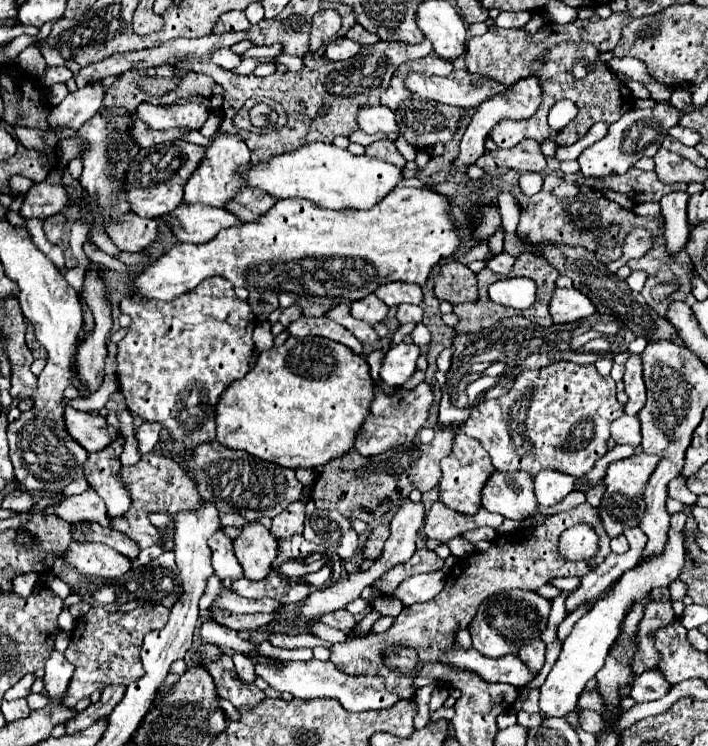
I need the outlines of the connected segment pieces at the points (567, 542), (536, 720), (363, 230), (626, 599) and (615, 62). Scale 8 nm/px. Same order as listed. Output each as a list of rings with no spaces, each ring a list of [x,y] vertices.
[[[587,524],[569,528],[559,542],[559,554],[567,560],[589,560],[597,552],[597,534]]]
[[[521,710],[519,716],[517,716],[517,722],[525,728],[539,728],[541,722],[543,722],[543,716],[541,714],[527,714],[527,712]]]
[[[395,188],[393,192],[389,192],[381,202],[377,202],[371,210],[327,210],[327,208],[317,208],[313,206],[311,202],[293,202],[293,200],[281,200],[277,202],[273,208],[269,208],[263,216],[259,216],[255,222],[245,222],[241,226],[231,226],[231,228],[223,228],[213,240],[205,242],[205,244],[183,244],[183,242],[177,242],[171,250],[167,250],[165,254],[161,254],[159,258],[155,258],[147,268],[143,268],[133,280],[131,284],[127,286],[127,296],[129,298],[145,298],[145,300],[173,300],[189,290],[193,290],[199,282],[203,282],[205,278],[209,276],[221,276],[221,278],[227,278],[233,286],[245,286],[249,292],[269,292],[269,294],[293,294],[293,298],[297,302],[301,300],[311,300],[311,302],[319,302],[319,304],[331,304],[331,306],[337,306],[341,302],[345,304],[351,304],[355,302],[357,298],[363,298],[367,296],[369,292],[375,292],[381,284],[385,282],[415,282],[415,284],[425,284],[427,278],[429,278],[429,272],[431,268],[443,260],[445,256],[451,256],[455,250],[459,248],[459,236],[457,232],[453,230],[453,222],[449,220],[449,214],[447,214],[447,200],[445,196],[441,196],[439,192],[433,192],[433,190],[427,190],[427,188]]]
[[[677,512],[671,516],[671,530],[669,530],[669,542],[665,548],[665,554],[661,554],[659,558],[649,558],[639,562],[633,570],[627,570],[617,584],[613,586],[613,590],[609,592],[607,598],[599,600],[593,610],[589,610],[571,630],[571,634],[567,636],[567,640],[563,642],[563,650],[555,662],[555,666],[551,668],[547,680],[541,684],[541,696],[539,696],[539,708],[543,716],[565,716],[569,712],[573,712],[577,708],[577,698],[581,694],[581,690],[585,688],[589,678],[595,678],[595,674],[601,670],[605,656],[609,654],[615,638],[619,636],[621,630],[621,622],[629,610],[629,606],[635,602],[635,598],[645,598],[645,594],[649,594],[653,588],[659,586],[669,586],[683,570],[685,566],[685,546],[683,546],[683,536],[681,530],[685,526],[687,516],[683,512]]]
[[[613,58],[613,60],[609,60],[607,66],[613,68],[615,72],[625,72],[627,76],[631,76],[637,82],[643,82],[643,84],[655,82],[653,78],[649,78],[649,74],[645,70],[645,64],[637,62],[637,58]]]

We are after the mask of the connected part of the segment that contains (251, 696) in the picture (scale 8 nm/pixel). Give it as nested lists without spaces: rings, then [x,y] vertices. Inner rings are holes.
[[[223,654],[221,658],[215,658],[211,662],[203,660],[201,664],[213,676],[217,694],[229,700],[233,706],[245,708],[245,706],[255,706],[257,702],[265,700],[263,690],[259,690],[255,684],[245,684],[243,680],[239,680],[231,656]]]

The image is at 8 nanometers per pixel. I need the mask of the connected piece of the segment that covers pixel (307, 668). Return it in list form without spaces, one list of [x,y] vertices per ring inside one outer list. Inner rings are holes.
[[[283,662],[283,668],[271,668],[267,664],[257,664],[255,674],[261,676],[269,686],[279,692],[291,692],[295,698],[337,698],[341,706],[349,712],[365,712],[365,710],[381,710],[395,706],[401,696],[389,692],[385,688],[385,680],[381,676],[349,676],[341,674],[331,662]]]

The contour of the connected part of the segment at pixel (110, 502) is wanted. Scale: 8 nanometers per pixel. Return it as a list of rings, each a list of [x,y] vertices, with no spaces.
[[[115,434],[109,446],[99,452],[91,452],[85,462],[85,480],[103,498],[109,516],[121,516],[129,510],[129,494],[121,482],[117,482],[117,468],[121,468],[119,454],[123,450],[125,438]]]

